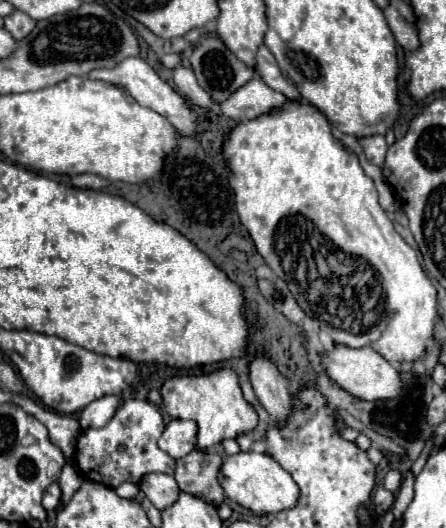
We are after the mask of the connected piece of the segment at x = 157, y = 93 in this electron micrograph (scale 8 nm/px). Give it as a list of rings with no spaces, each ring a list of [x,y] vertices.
[[[126,58],[120,64],[116,64],[116,68],[96,68],[92,72],[88,72],[88,78],[92,80],[102,80],[108,84],[116,84],[122,86],[130,92],[130,96],[140,104],[140,106],[148,106],[154,112],[158,112],[160,116],[164,116],[180,134],[188,134],[194,136],[196,134],[196,114],[192,112],[192,108],[188,106],[186,98],[180,96],[174,88],[170,88],[142,58]]]

